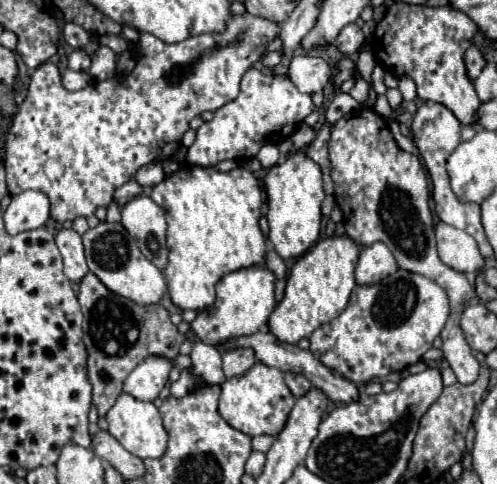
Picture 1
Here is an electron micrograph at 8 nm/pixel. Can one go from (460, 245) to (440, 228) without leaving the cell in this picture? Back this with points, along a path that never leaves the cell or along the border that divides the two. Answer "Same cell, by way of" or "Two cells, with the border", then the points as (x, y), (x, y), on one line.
Same cell, by way of (453, 235)

